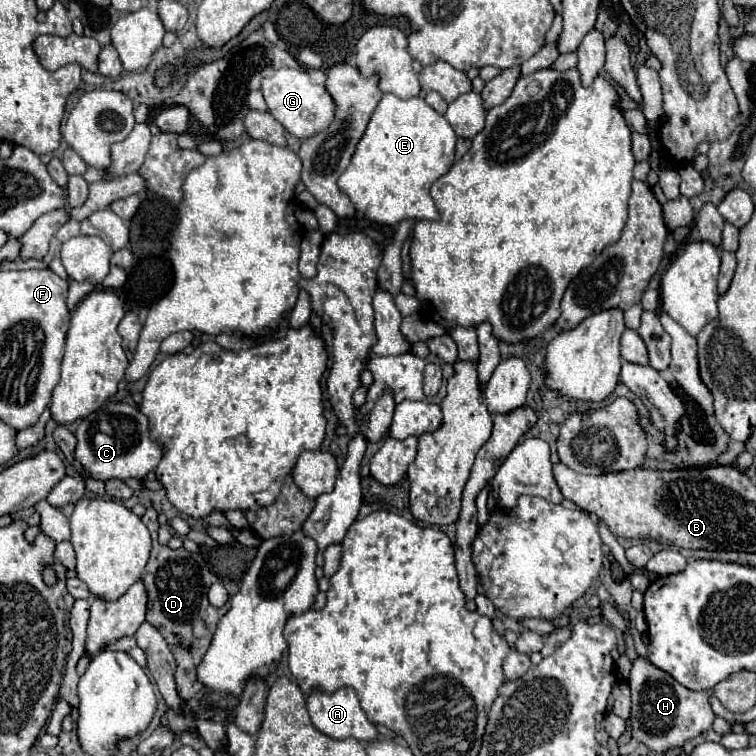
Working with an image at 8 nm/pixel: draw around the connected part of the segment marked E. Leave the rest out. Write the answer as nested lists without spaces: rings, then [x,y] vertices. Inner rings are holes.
[[[385,94],[357,144],[349,168],[339,178],[339,188],[359,212],[379,224],[393,226],[403,220],[437,220],[439,214],[429,188],[453,166],[455,142],[457,134],[451,124],[423,98],[401,100]]]

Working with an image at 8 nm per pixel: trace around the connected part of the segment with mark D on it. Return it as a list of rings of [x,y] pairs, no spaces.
[[[147,508],[145,516],[141,518],[143,524],[149,528],[153,538],[153,550],[151,558],[143,570],[143,582],[147,586],[149,594],[149,608],[147,608],[147,622],[153,624],[161,636],[167,640],[175,662],[175,684],[177,692],[183,700],[191,700],[197,692],[201,692],[205,686],[197,680],[197,666],[201,662],[201,656],[205,654],[207,646],[211,644],[211,638],[215,634],[215,626],[219,618],[229,610],[229,602],[223,608],[213,608],[207,602],[207,588],[217,582],[219,578],[209,572],[207,564],[199,554],[191,554],[185,548],[171,550],[169,546],[159,544],[157,540],[157,512],[153,508]]]

